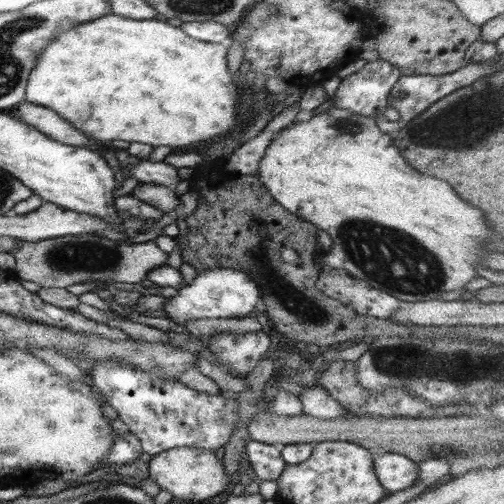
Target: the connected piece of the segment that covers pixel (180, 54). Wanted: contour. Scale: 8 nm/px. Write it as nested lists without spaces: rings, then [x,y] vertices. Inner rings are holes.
[[[112,13],[71,28],[56,40],[51,39],[39,55],[25,88],[25,100],[54,110],[84,135],[108,145],[112,140],[126,140],[170,146],[173,151],[183,152],[208,140],[224,138],[240,124],[240,86],[227,64],[229,41],[209,44],[194,40],[181,27],[166,21],[124,18]]]

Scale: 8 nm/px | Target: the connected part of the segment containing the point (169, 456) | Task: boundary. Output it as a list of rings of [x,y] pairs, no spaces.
[[[178,447],[162,451],[152,456],[148,462],[148,471],[148,478],[159,484],[160,488],[169,490],[178,498],[196,500],[196,502],[227,494],[235,482],[228,477],[222,458],[218,458],[214,451],[198,447]]]

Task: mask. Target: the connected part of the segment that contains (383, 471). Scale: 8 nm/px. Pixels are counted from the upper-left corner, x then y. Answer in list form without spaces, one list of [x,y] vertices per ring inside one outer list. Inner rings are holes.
[[[384,453],[374,459],[374,472],[388,494],[414,486],[418,478],[418,463],[396,453]]]

